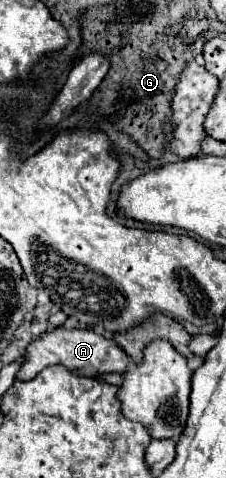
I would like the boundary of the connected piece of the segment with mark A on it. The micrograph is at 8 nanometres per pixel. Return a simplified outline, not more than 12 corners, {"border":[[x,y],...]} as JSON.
{"border":[[88,328],[34,340],[18,380],[62,364],[78,376],[124,372],[128,356]]}

